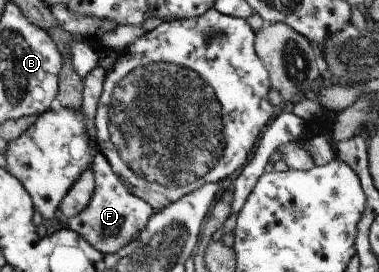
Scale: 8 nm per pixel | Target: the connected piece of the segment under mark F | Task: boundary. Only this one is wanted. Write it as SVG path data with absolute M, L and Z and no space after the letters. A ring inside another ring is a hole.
M96 151L92 164L95 189L90 204L74 219L68 219L66 227L82 235L98 251L110 254L125 247L144 230L150 217L154 214L152 207L145 200L134 196L122 181L112 172L110 163L102 153Z

